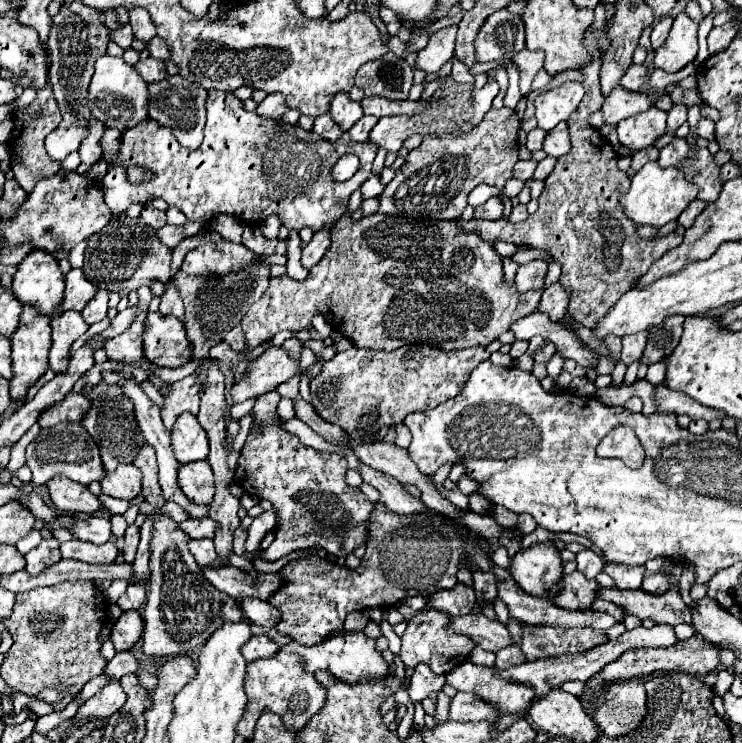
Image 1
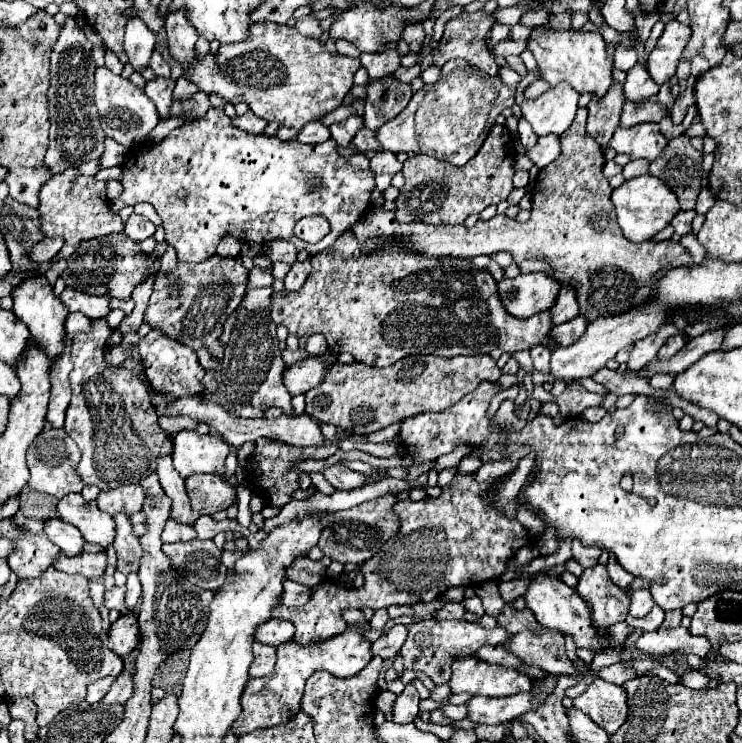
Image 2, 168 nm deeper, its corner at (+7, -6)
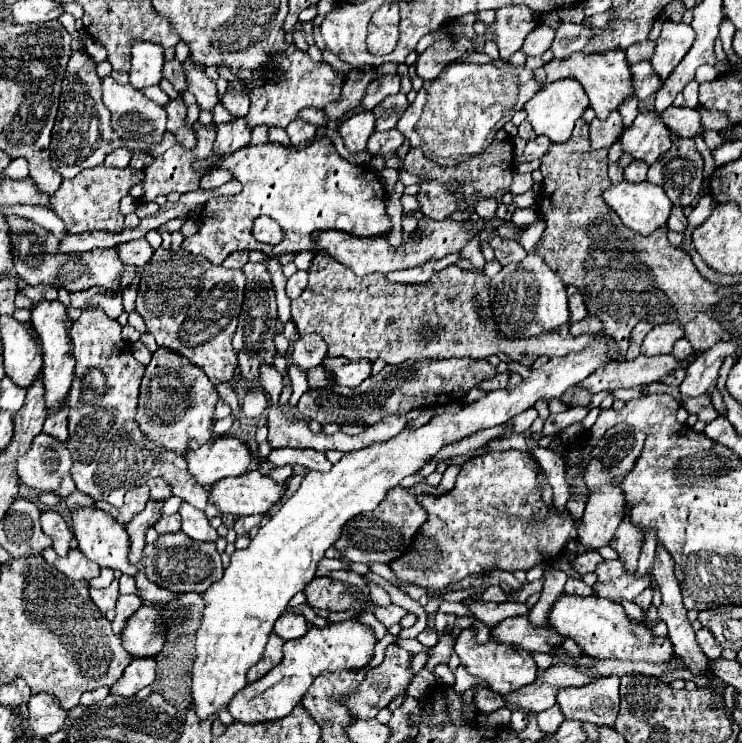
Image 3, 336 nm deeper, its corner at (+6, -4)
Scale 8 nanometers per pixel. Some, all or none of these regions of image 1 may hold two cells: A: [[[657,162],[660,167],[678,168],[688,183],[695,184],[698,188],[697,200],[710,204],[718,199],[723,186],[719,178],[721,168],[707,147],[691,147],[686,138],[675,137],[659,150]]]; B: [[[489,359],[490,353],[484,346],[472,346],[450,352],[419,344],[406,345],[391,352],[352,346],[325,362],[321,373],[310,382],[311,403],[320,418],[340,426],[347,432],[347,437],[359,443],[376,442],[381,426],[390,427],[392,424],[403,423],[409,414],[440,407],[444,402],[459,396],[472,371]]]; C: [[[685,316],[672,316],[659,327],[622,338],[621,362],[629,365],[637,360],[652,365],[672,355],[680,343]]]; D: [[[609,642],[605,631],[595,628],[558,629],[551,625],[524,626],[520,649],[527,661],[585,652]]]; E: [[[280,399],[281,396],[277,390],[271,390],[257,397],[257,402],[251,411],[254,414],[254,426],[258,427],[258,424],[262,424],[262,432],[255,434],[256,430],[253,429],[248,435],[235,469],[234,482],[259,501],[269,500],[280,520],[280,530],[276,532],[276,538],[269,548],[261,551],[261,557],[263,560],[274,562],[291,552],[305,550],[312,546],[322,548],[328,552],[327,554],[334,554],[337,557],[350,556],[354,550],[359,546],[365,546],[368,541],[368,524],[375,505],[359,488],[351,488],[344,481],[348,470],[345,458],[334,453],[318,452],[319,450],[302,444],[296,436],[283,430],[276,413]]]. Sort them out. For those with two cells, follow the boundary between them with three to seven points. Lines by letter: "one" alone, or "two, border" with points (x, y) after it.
A: one
B: one
C: two, border (647, 330), (647, 342), (641, 360)
D: one
E: one

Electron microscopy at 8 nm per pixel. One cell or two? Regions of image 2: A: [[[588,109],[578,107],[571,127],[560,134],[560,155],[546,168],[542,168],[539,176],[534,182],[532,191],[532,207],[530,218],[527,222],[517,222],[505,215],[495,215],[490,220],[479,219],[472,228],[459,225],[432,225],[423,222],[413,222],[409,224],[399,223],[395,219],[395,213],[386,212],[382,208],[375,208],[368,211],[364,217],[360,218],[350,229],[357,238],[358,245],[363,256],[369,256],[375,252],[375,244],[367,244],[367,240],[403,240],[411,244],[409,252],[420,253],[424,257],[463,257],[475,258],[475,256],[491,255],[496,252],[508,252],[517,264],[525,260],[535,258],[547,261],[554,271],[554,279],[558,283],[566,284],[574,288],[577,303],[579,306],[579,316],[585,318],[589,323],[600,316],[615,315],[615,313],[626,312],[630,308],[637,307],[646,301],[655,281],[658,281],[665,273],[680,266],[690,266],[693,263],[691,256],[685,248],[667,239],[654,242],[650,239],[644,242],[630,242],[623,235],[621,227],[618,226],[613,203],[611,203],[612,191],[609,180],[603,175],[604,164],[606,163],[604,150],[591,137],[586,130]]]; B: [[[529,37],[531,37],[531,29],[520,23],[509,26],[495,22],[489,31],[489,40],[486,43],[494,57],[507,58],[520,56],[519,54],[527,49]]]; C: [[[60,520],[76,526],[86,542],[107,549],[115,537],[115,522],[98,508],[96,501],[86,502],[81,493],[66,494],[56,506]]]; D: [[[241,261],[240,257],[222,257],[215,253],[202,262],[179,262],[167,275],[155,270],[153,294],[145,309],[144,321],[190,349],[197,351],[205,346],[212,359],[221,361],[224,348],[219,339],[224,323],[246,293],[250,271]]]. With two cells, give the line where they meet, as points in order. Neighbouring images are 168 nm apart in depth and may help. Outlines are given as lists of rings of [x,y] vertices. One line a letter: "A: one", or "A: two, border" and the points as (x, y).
A: one
B: one
C: one
D: one

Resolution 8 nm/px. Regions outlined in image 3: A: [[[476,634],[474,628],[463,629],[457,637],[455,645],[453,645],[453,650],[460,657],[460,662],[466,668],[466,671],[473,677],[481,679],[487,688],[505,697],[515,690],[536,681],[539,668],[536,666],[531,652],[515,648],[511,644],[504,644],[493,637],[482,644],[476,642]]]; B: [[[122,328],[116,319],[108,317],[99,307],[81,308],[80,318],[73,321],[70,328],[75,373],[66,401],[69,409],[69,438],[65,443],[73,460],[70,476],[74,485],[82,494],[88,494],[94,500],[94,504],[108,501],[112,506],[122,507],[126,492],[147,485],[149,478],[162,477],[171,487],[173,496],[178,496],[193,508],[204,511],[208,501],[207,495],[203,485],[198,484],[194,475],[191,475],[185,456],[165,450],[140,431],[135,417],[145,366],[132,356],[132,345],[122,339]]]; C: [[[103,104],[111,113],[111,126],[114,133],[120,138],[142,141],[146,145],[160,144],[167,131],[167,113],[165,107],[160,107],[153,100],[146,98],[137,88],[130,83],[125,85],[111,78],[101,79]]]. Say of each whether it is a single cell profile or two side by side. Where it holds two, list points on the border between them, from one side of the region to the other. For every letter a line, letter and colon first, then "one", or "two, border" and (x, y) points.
A: one
B: one
C: one

